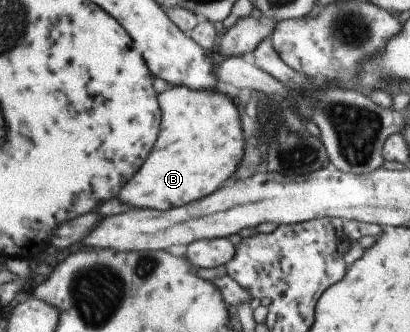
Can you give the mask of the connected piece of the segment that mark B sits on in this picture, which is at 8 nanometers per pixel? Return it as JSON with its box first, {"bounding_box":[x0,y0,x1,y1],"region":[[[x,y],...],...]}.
{"bounding_box":[118,85,245,211],"region":[[[183,85],[169,86],[156,99],[161,120],[155,145],[118,195],[131,209],[166,211],[199,200],[216,191],[243,159],[245,139],[239,109],[218,88],[193,90]]]}

